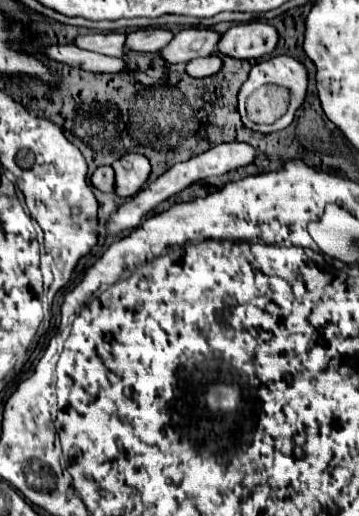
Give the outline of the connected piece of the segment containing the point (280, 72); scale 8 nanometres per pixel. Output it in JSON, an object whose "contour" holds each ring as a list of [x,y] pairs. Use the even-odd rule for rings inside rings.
{"contour":[[[274,56],[270,60],[258,62],[250,70],[250,76],[244,82],[244,86],[240,88],[238,108],[242,108],[240,100],[244,100],[244,94],[248,96],[248,90],[256,92],[258,88],[268,86],[268,84],[274,84],[278,88],[285,88],[283,86],[286,86],[292,92],[292,96],[290,96],[290,108],[288,108],[286,116],[282,116],[282,120],[274,122],[274,126],[270,126],[270,128],[258,128],[258,132],[274,132],[274,130],[282,130],[282,128],[286,128],[286,126],[292,124],[292,120],[296,116],[296,110],[302,106],[302,102],[306,98],[308,68],[306,68],[306,64],[294,60],[292,56]],[[274,82],[282,84],[282,86],[276,85]]]}

